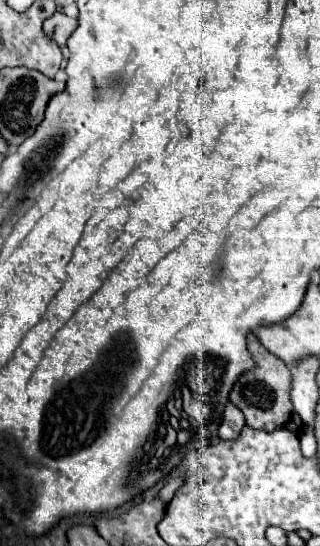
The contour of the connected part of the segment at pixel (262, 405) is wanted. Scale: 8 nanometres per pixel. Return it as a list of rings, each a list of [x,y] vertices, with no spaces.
[[[248,333],[246,341],[248,341],[248,351],[252,353],[252,359],[254,359],[254,367],[236,379],[230,391],[230,401],[244,413],[248,427],[262,429],[262,431],[274,431],[276,427],[284,427],[292,415],[290,367],[282,359],[272,355],[266,347],[262,347],[262,343],[256,341],[252,333]]]

